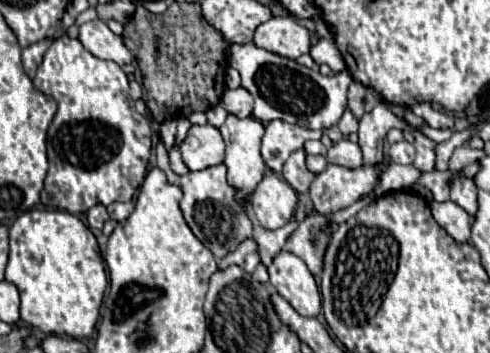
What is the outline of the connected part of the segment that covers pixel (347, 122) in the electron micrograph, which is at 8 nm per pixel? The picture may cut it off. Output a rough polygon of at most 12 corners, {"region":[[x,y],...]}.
{"region":[[349,109],[339,119],[345,137],[357,133],[359,119]]}

